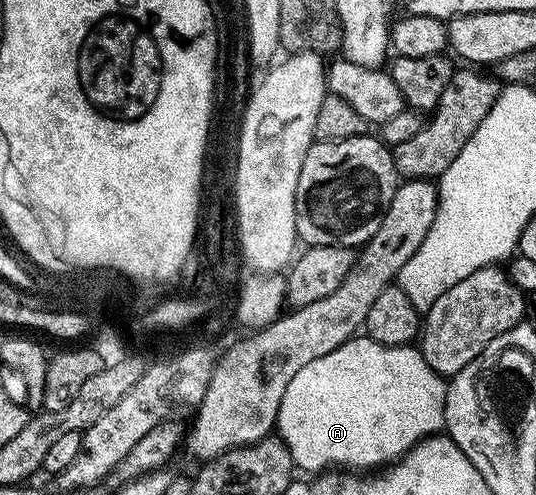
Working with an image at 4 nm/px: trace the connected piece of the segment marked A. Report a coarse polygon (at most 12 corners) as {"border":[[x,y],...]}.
{"border":[[355,335],[300,367],[295,466],[370,471],[446,420],[417,348]]}

